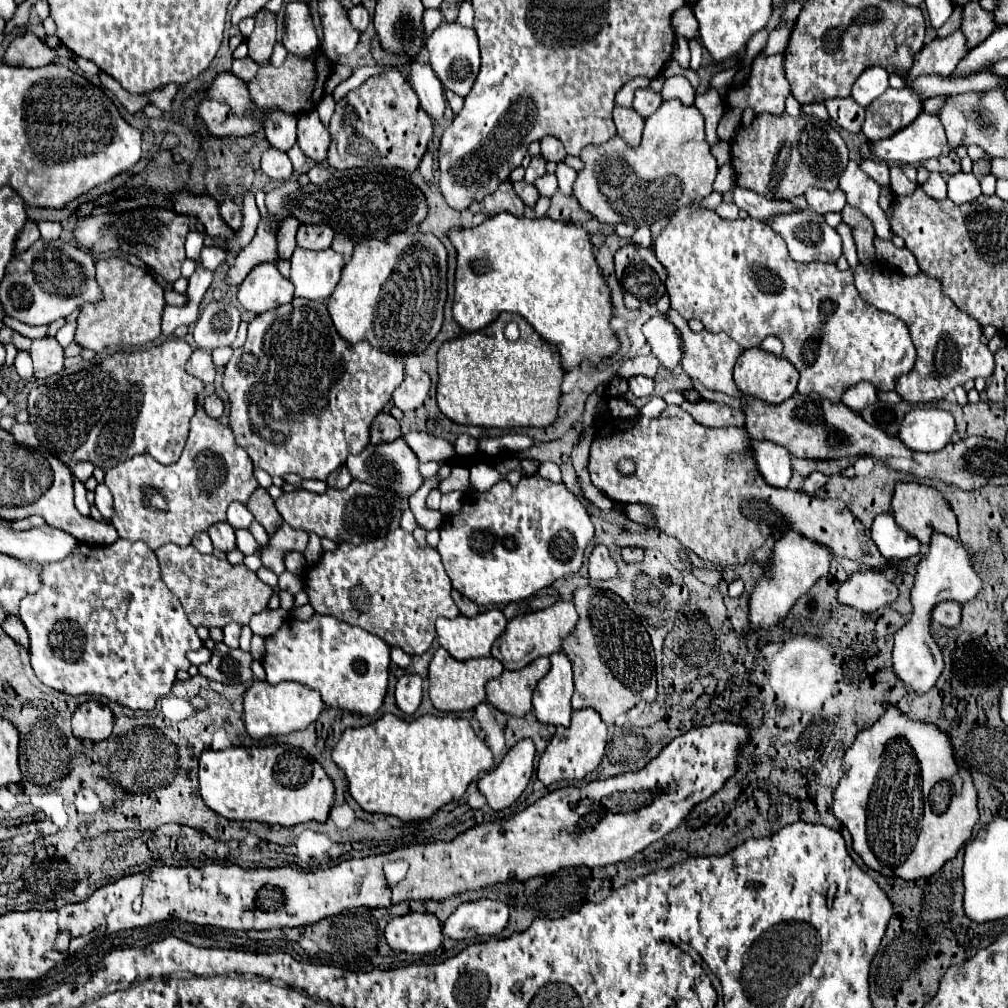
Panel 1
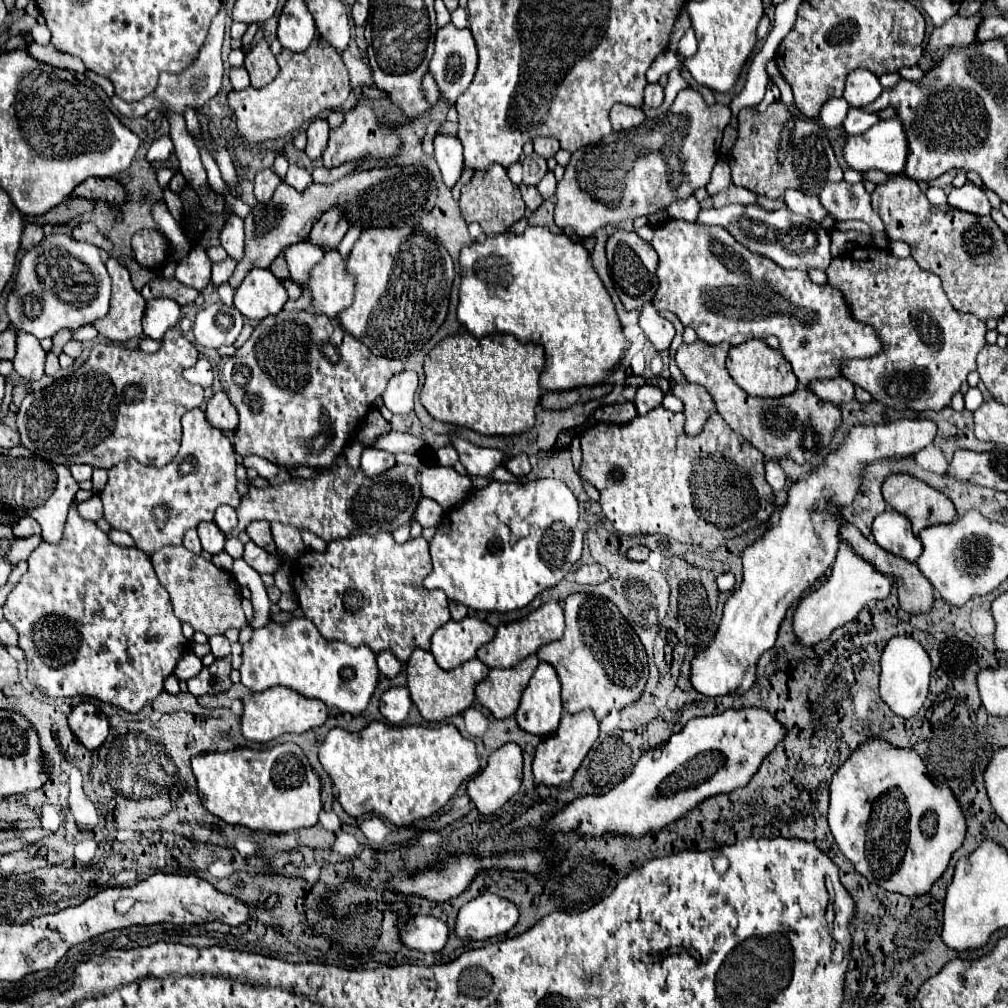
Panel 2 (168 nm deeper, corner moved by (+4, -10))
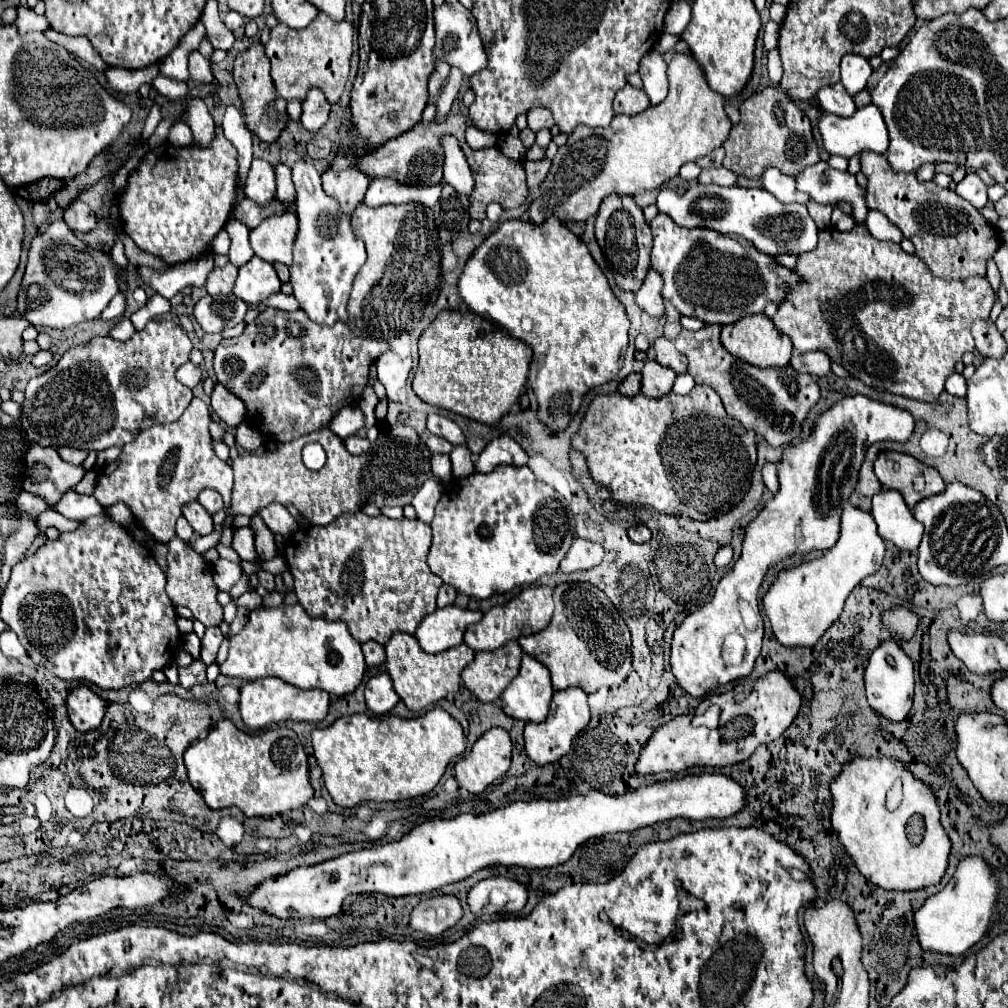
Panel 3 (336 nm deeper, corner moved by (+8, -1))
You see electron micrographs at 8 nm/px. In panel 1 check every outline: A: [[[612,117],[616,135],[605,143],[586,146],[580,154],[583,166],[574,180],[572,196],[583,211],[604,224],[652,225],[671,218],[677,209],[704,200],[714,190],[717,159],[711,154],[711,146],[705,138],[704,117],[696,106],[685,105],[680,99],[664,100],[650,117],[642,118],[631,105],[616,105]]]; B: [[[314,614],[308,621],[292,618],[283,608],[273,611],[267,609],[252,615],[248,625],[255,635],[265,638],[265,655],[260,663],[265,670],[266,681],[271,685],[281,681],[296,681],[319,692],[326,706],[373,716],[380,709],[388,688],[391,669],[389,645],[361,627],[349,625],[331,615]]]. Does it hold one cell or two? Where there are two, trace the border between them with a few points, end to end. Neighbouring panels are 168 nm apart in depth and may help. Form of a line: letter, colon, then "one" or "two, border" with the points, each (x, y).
A: two, border (645, 118), (640, 141), (635, 146), (631, 146), (618, 134), (616, 135)
B: two, border (289, 615), (274, 632), (264, 637)

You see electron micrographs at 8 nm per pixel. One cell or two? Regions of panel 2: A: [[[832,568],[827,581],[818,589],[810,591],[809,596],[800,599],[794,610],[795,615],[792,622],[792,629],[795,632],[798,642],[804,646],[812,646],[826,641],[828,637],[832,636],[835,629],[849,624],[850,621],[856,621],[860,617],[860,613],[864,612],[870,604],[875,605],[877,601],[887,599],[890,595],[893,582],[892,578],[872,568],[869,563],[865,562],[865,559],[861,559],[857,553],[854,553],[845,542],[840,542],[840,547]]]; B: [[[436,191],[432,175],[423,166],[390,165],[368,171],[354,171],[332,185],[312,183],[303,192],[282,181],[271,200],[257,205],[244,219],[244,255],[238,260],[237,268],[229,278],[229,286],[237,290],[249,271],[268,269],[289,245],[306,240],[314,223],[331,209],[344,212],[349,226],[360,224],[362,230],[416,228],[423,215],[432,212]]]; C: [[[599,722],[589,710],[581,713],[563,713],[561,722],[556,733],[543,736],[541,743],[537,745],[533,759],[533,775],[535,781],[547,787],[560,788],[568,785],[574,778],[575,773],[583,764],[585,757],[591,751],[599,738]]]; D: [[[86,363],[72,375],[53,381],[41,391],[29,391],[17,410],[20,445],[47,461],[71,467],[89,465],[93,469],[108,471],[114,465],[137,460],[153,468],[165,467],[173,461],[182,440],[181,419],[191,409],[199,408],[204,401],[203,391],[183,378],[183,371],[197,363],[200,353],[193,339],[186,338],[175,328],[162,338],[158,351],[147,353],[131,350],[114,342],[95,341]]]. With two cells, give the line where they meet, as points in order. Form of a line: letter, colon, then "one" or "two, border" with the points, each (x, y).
A: one
B: one
C: one
D: one

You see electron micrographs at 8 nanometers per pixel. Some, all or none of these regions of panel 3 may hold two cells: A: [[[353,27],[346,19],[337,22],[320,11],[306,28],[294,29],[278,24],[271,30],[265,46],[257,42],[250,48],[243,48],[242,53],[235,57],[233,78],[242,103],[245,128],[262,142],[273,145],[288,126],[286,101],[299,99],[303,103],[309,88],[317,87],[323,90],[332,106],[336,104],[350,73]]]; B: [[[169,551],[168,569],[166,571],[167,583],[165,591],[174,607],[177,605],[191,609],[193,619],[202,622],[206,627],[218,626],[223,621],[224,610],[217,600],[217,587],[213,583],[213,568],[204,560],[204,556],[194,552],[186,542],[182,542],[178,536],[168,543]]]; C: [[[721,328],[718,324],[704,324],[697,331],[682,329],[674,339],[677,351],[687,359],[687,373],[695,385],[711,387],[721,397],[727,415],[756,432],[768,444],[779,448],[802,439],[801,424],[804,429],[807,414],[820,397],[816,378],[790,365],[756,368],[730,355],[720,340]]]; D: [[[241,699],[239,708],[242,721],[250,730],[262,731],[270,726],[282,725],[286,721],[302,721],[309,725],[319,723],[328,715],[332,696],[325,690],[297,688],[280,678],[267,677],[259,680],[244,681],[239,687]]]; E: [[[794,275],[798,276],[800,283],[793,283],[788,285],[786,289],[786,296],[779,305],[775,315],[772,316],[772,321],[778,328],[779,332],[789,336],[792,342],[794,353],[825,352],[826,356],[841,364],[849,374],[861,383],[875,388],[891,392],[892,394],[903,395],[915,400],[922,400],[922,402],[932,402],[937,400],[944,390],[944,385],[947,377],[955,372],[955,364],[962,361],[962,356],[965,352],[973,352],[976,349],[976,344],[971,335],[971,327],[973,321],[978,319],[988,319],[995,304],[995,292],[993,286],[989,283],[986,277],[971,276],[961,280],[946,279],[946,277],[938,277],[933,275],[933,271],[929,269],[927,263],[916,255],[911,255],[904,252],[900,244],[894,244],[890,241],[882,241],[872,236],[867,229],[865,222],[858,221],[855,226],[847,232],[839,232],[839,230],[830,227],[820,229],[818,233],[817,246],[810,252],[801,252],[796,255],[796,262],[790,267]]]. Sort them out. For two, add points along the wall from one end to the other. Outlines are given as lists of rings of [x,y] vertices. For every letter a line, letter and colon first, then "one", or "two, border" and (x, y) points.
A: two, border (264, 46), (273, 85), (286, 100)
B: one
C: one
D: one
E: one

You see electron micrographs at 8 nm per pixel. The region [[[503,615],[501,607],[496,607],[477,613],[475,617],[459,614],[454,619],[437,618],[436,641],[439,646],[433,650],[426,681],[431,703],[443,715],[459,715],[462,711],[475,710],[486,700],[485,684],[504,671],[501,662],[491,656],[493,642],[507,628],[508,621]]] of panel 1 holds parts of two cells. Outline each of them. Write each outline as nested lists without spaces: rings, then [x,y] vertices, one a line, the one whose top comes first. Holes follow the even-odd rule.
[[[496,607],[489,608],[483,613],[477,613],[475,617],[467,617],[462,614],[457,615],[454,619],[439,617],[435,623],[436,641],[440,647],[449,652],[451,657],[459,661],[491,656],[493,642],[507,628],[508,621],[503,615],[501,607]]]
[[[437,646],[430,659],[426,681],[429,684],[428,694],[433,707],[443,715],[459,715],[460,712],[475,710],[480,703],[486,700],[485,684],[499,677],[504,667],[493,656],[478,657],[466,661],[459,661],[449,655],[443,647]]]

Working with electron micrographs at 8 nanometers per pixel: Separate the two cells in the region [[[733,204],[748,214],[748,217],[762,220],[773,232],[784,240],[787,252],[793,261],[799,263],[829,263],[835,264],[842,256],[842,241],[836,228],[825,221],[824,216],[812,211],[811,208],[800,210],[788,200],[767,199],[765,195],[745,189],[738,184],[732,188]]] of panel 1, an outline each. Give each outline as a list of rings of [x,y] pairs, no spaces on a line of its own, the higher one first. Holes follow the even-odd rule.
[[[738,184],[732,188],[733,204],[748,214],[753,219],[763,220],[772,218],[772,215],[784,214],[799,210],[788,200],[767,199],[765,195],[756,191],[745,189]]]
[[[811,208],[772,215],[772,218],[763,219],[762,223],[782,237],[793,261],[835,264],[842,256],[842,241],[836,228],[829,226],[824,216],[812,211]]]

